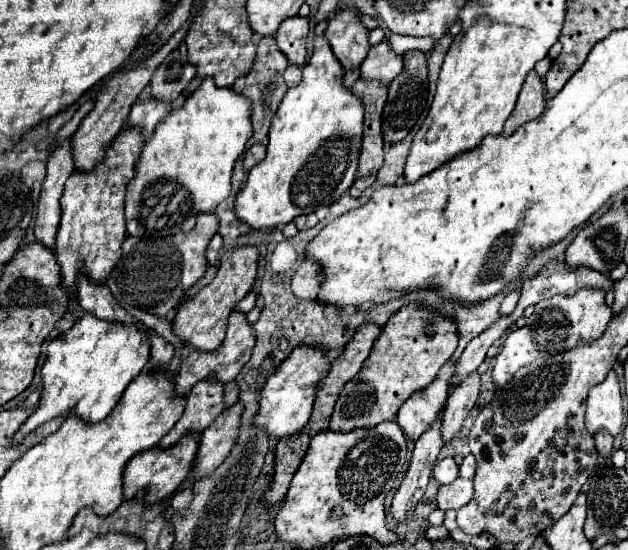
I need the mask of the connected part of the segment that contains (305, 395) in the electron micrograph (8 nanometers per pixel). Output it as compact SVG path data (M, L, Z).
M300 345L296 347L286 361L268 377L260 395L258 395L258 413L254 415L254 427L262 429L268 439L280 441L282 437L294 437L298 429L304 429L310 419L312 403L316 397L316 385L330 371L330 363L326 363L324 353L320 349Z

